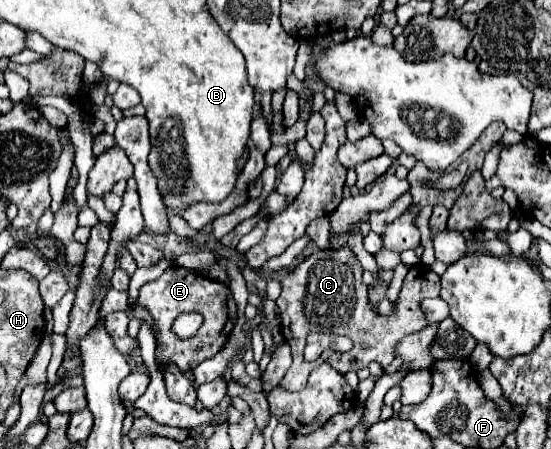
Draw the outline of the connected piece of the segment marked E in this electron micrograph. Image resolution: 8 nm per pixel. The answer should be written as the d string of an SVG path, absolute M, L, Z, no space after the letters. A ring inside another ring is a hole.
M171 266L163 272L161 278L141 286L139 304L143 304L143 308L147 308L147 312L151 312L153 322L155 322L155 330L157 330L155 332L155 336L157 336L155 360L157 362L173 362L183 372L193 370L195 364L201 364L203 360L221 352L235 322L237 322L237 304L233 300L229 286L215 280L215 278L187 270L183 266ZM193 310L203 314L203 318L205 318L203 326L199 328L199 332L193 338L179 340L171 332L171 324L179 314L193 312Z

